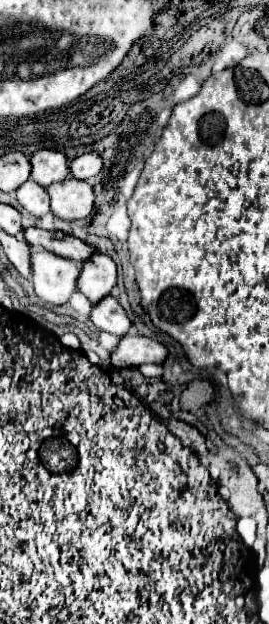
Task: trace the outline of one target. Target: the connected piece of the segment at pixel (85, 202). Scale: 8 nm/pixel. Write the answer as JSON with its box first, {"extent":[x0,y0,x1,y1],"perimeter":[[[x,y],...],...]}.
{"extent":[47,176,95,220],"perimeter":[[[67,176],[65,180],[47,186],[47,194],[51,198],[51,212],[59,220],[83,220],[93,210],[95,196],[91,184],[73,176]]]}

